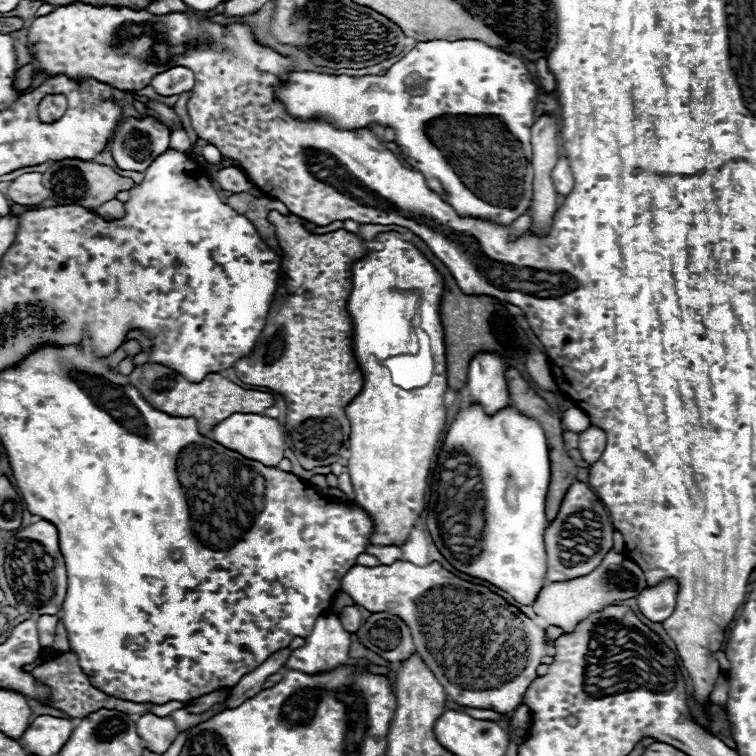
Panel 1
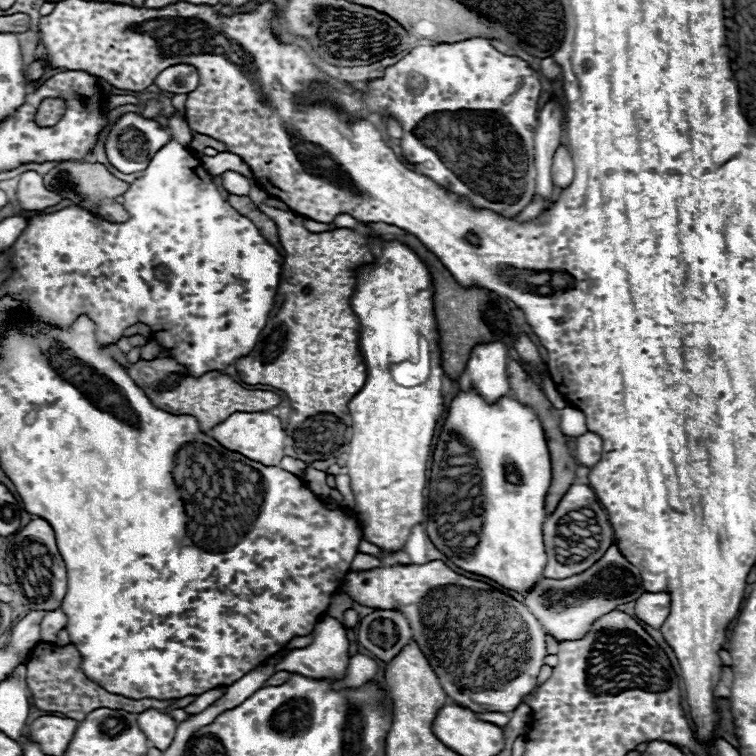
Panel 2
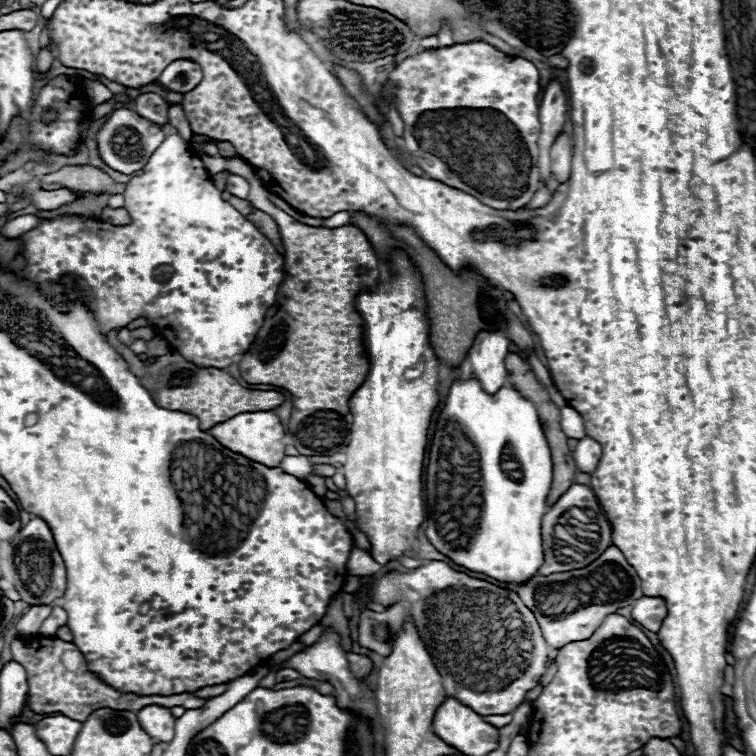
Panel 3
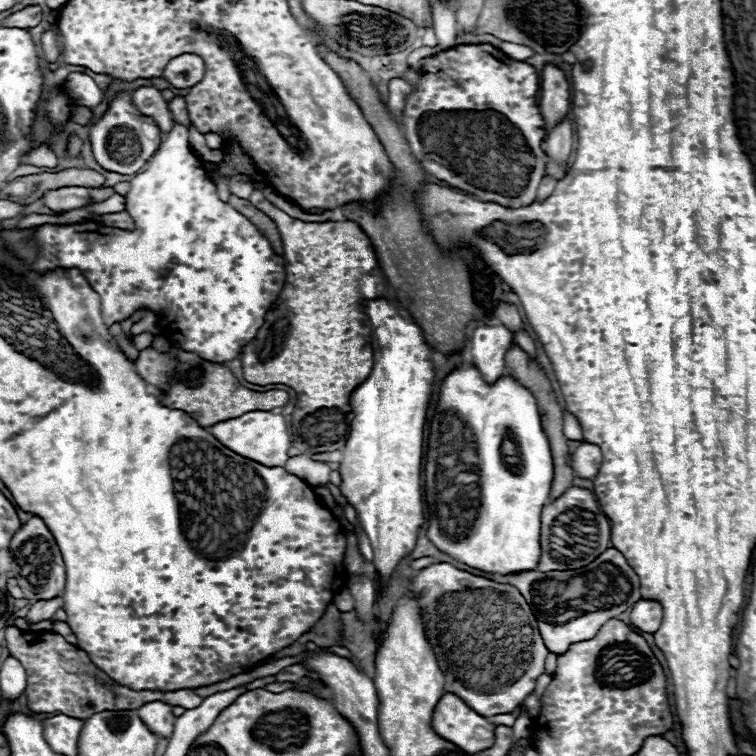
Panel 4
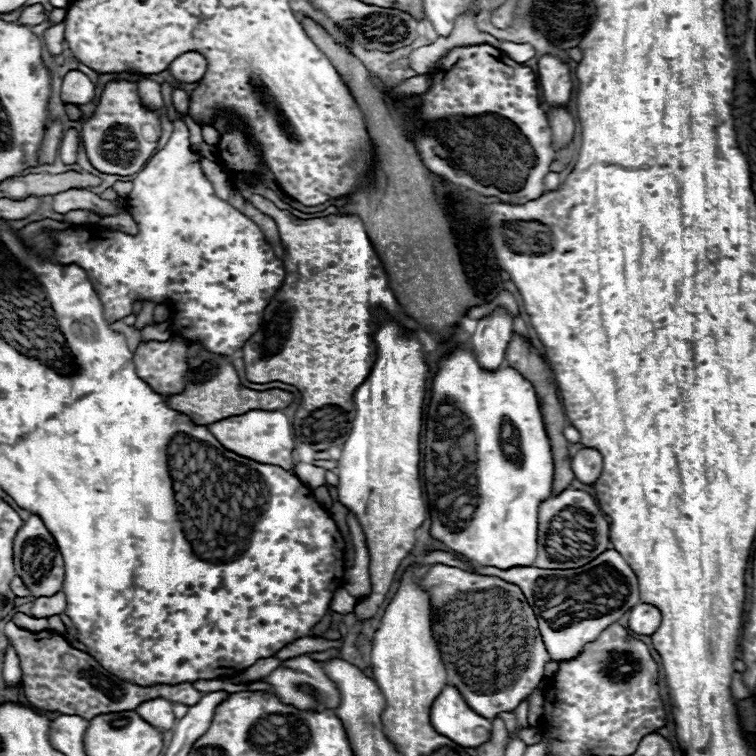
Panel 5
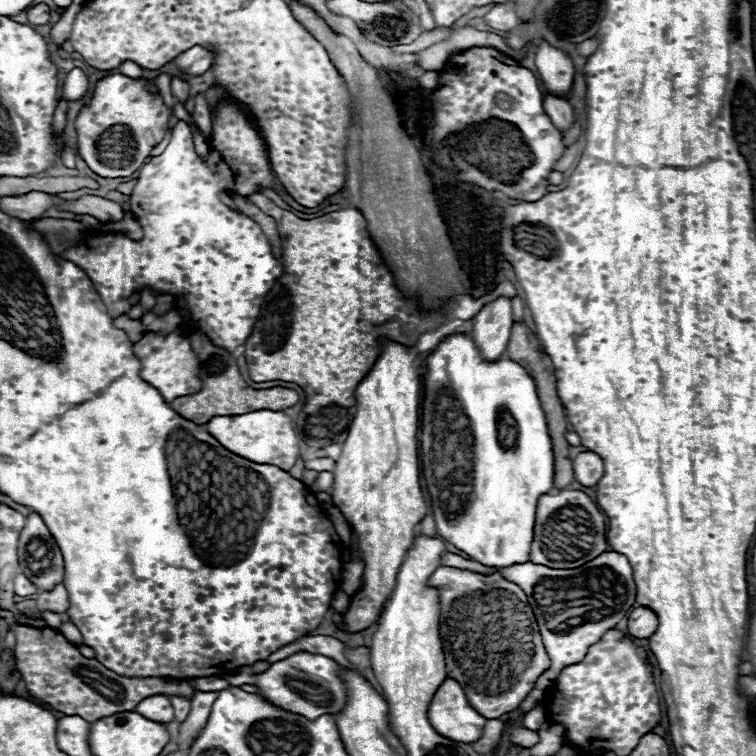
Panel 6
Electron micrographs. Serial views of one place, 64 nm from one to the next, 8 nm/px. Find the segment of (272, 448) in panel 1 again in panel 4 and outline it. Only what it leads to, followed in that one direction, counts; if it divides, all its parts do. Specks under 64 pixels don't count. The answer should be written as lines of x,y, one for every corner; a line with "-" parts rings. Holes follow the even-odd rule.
264,410
246,412
238,418
230,418
210,426
208,432
220,442
224,442
224,446
228,446
230,450
236,450
236,454
244,454
244,458
250,458
264,466
284,466
288,460
290,436
286,430
286,420
276,412
264,412

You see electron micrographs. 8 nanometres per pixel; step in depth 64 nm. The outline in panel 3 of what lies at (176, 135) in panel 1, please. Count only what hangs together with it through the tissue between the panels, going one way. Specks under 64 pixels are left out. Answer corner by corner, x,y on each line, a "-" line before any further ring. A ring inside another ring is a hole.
172,104
170,110
168,110
168,122
172,128
176,128
176,132
190,142
192,138
192,130
190,130
190,124
186,120
186,114
184,114
184,108
180,104

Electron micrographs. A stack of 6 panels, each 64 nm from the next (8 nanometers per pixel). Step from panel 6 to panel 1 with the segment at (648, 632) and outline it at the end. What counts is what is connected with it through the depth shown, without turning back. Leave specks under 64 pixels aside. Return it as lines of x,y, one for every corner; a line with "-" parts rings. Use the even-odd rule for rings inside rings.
668,578
656,586
644,588
638,596
638,608
648,620
662,622
674,612
676,596
678,596
678,582

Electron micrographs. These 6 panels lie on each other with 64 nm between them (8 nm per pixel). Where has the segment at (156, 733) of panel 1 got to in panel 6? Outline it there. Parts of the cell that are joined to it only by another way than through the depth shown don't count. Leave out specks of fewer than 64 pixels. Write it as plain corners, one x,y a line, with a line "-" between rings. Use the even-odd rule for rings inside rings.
162,694
144,698
136,706
136,712
142,714
144,718
152,720
152,722
158,722
158,724
170,724
174,720
174,710
172,710
170,698
168,696
162,696

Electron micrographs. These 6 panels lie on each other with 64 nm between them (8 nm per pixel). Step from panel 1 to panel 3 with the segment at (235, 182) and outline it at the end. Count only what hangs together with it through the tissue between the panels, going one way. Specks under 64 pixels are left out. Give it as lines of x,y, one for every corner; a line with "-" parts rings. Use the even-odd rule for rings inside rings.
228,174
228,180
226,180
226,190
230,194
236,194
238,198
246,198
248,196
248,182
246,178
238,176
238,174

